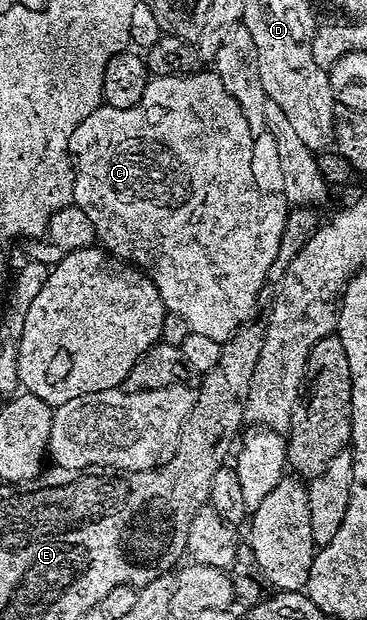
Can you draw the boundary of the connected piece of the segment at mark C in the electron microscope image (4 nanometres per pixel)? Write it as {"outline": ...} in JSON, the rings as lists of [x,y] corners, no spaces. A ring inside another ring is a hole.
{"outline":[[[197,69],[190,75],[158,75],[149,78],[142,97],[130,109],[97,105],[86,117],[82,117],[82,121],[78,121],[78,125],[68,132],[68,153],[72,161],[72,203],[82,209],[86,217],[90,217],[90,225],[94,225],[96,238],[103,250],[143,269],[150,281],[154,281],[167,314],[182,317],[189,332],[226,341],[237,334],[236,326],[255,309],[256,298],[268,279],[268,270],[275,265],[276,258],[281,258],[280,242],[284,236],[286,221],[290,218],[290,204],[283,197],[263,199],[260,196],[260,191],[256,188],[256,175],[252,172],[254,128],[242,113],[238,101],[234,101],[234,97],[226,93],[226,85],[222,85],[215,70],[204,70]]]}

